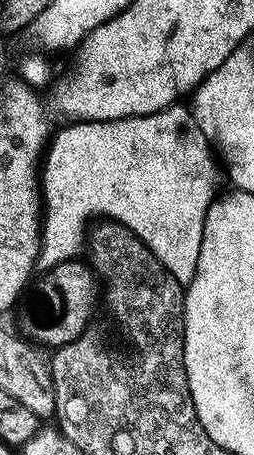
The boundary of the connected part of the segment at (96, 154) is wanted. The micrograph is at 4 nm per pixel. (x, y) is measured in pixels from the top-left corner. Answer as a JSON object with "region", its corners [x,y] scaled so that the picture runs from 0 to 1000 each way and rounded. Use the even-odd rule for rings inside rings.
{"region":[[[689,226],[598,253],[492,257],[469,266],[260,270],[232,292],[224,286],[201,299],[157,363],[173,479],[165,545],[150,549],[154,593],[177,596],[244,574],[303,567],[346,521],[354,477],[386,477],[370,481],[465,486],[504,499],[720,631],[744,629],[780,602],[803,481],[850,431],[858,371],[843,365],[846,330],[764,266],[760,246],[724,233]]]}

